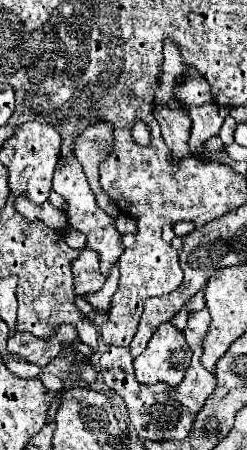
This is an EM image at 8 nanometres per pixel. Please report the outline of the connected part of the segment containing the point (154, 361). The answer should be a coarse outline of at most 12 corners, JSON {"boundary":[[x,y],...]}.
{"boundary":[[163,322],[135,376],[143,384],[177,386],[191,362],[183,332]]}

